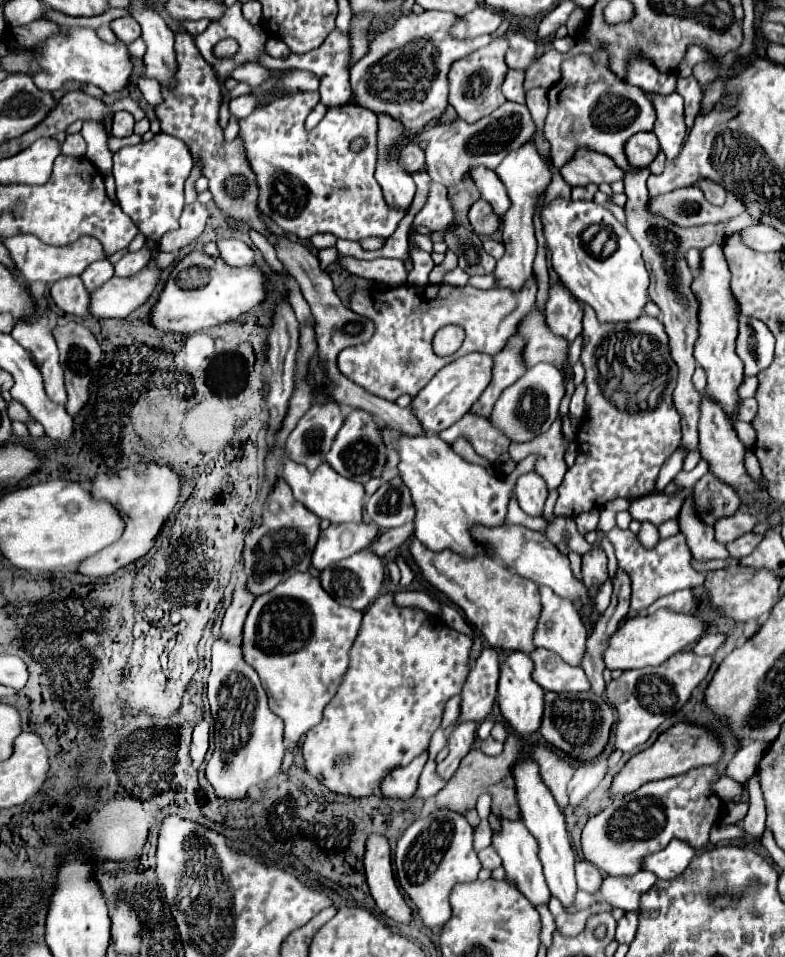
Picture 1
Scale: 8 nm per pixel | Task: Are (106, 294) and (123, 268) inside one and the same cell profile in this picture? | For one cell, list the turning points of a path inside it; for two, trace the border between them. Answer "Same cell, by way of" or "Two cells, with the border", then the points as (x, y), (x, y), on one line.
Two cells, with the border (115, 275), (119, 277), (132, 276), (132, 274), (136, 274), (136, 272), (140, 272), (142, 268), (145, 268), (148, 265), (148, 262), (154, 258)

